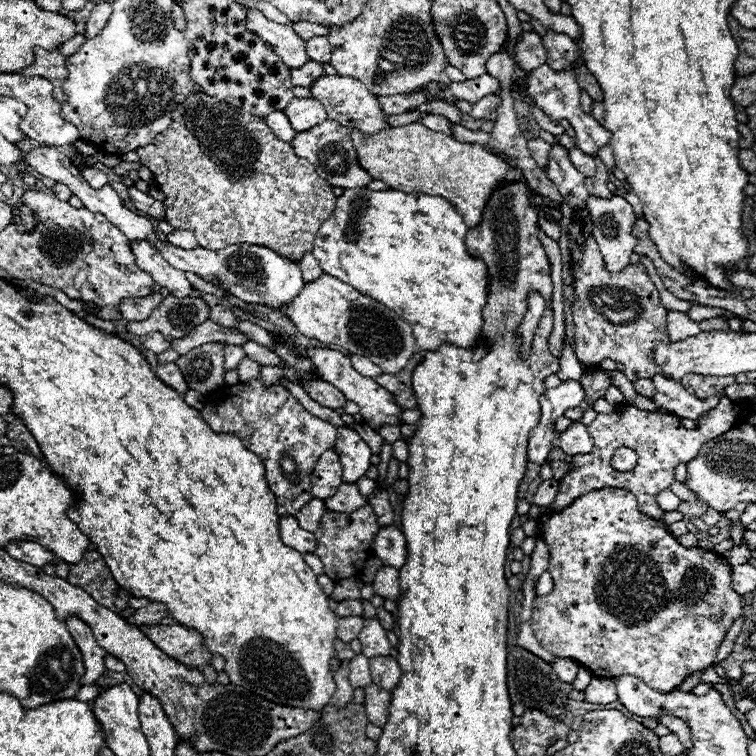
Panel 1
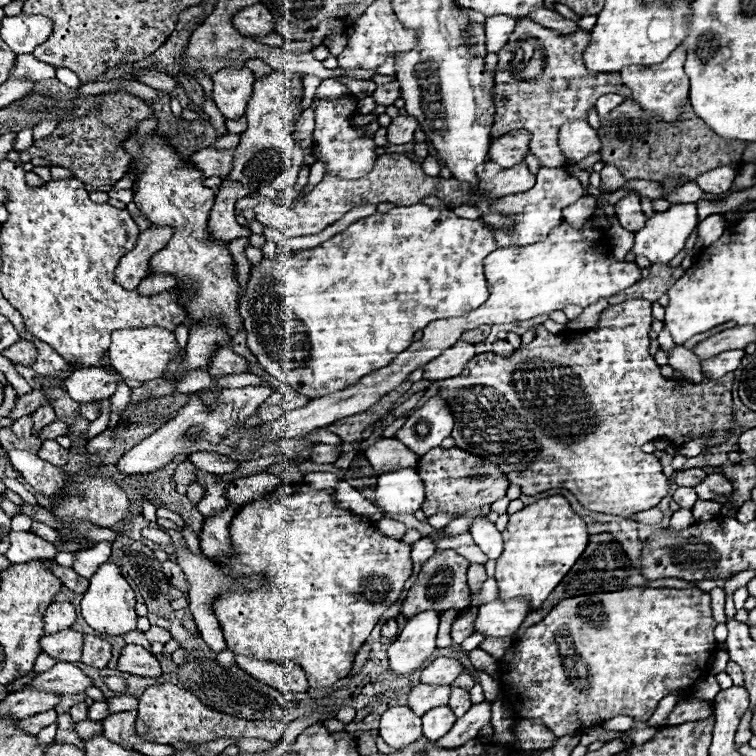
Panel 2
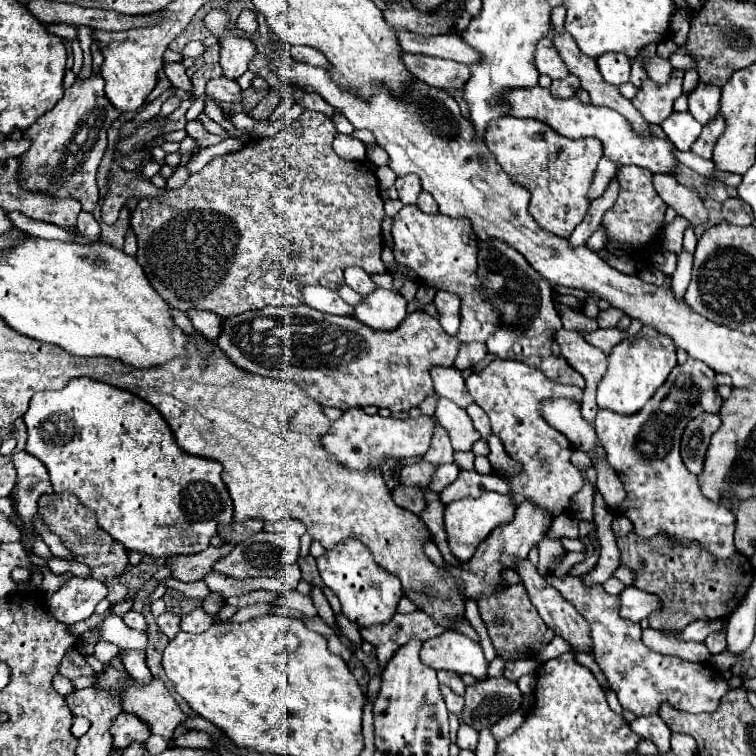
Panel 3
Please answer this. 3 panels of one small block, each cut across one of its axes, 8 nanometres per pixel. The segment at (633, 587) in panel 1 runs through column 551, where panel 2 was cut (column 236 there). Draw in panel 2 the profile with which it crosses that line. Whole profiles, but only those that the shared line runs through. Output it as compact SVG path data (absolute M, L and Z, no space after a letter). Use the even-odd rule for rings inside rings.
M284 484L278 492L274 494L268 494L256 502L250 502L246 506L242 506L238 510L238 514L234 516L232 520L232 526L230 526L230 534L232 534L232 544L234 544L234 558L230 560L224 560L220 566L224 568L224 572L228 574L264 574L266 576L266 584L264 588L260 590L254 590L254 592L228 592L224 596L218 596L214 600L214 614L220 622L220 628L224 632L224 638L226 638L226 644L228 648L234 652L234 654L242 654L242 656L250 656L250 658L256 658L256 660L270 660L270 662L280 662L280 656L282 658L288 658L288 660L294 660L298 666L304 668L306 676L308 676L308 682L310 682L310 688L320 688L320 686L332 686L336 684L340 678L348 676L348 672L352 670L352 662L354 662L354 652L366 642L366 638L370 636L372 628L376 626L376 622L384 616L384 612L400 598L400 592L404 590L404 582L410 578L410 550L412 546L406 544L406 542L398 542L398 540L392 540L392 538L386 538L382 536L376 528L374 528L374 522L368 520L368 518L362 518L350 510L342 510L334 504L334 498L332 498L332 490L316 490L316 488L310 488L308 484Z

